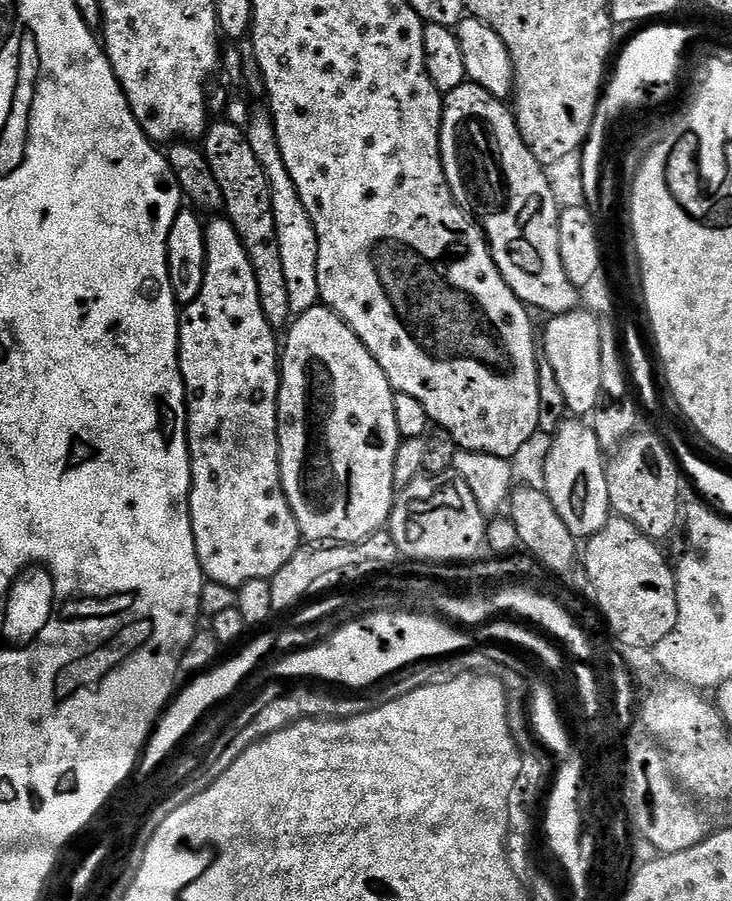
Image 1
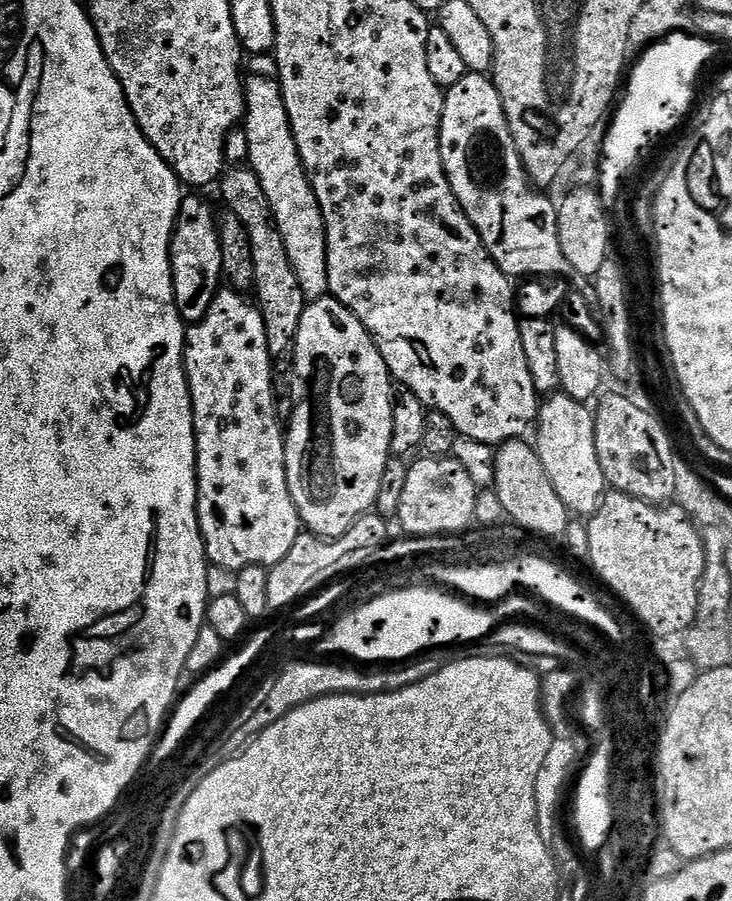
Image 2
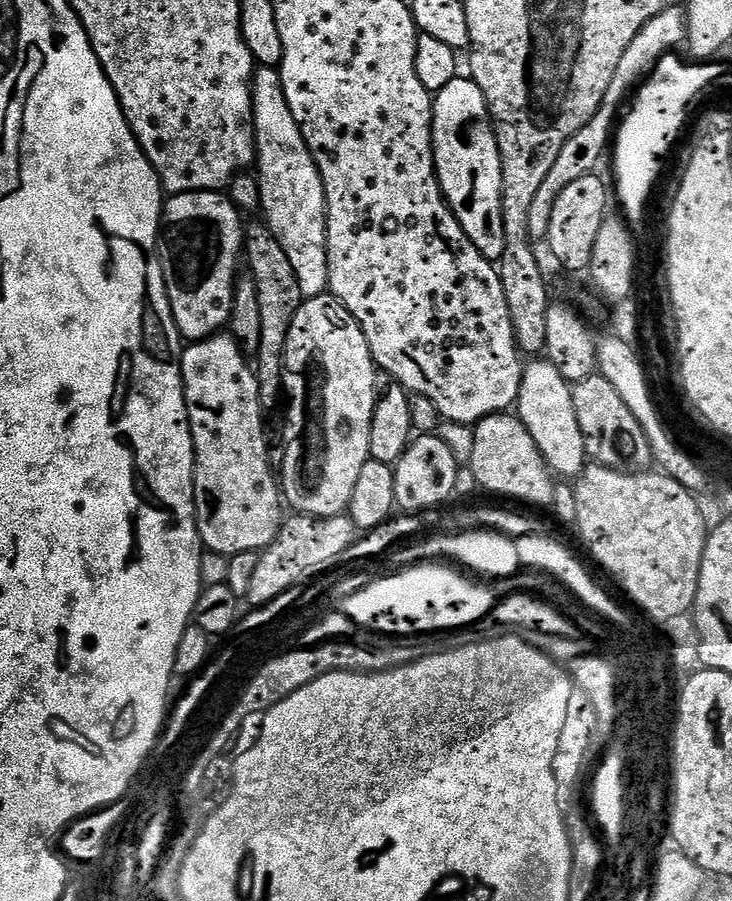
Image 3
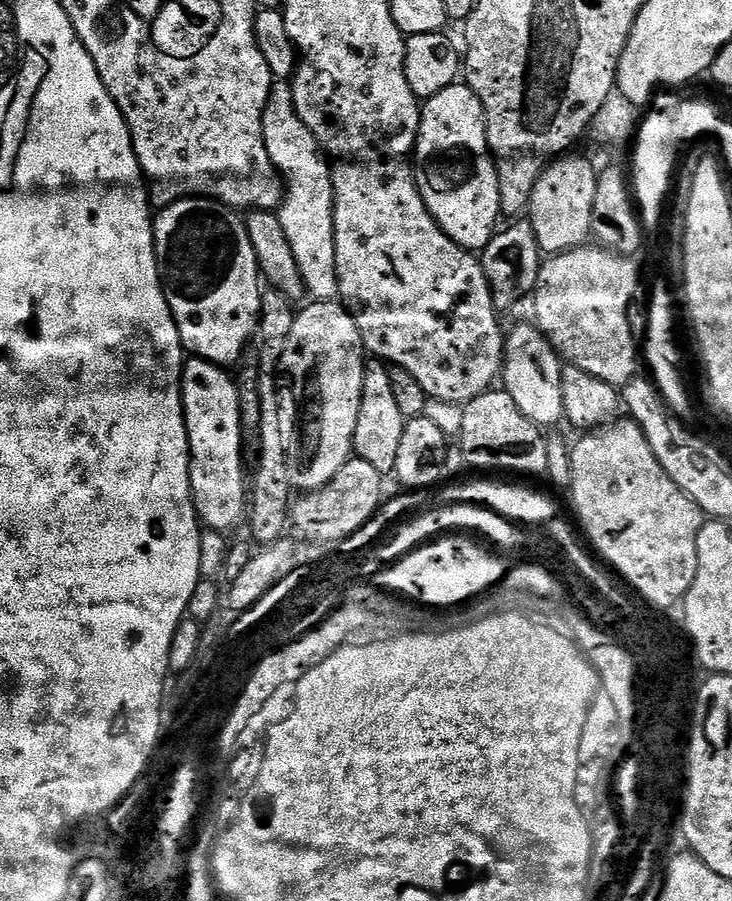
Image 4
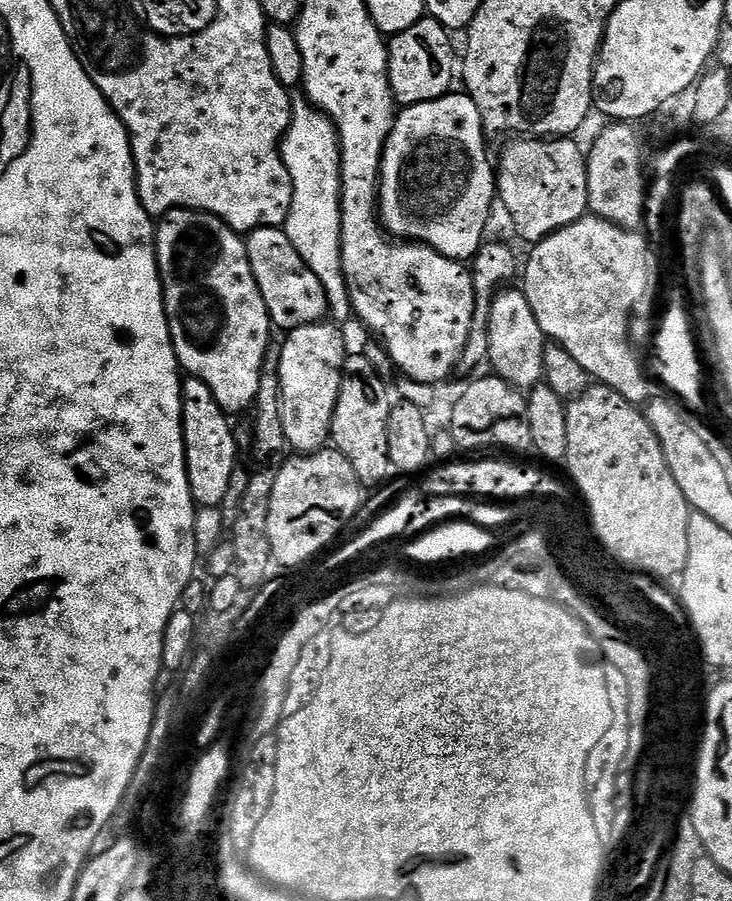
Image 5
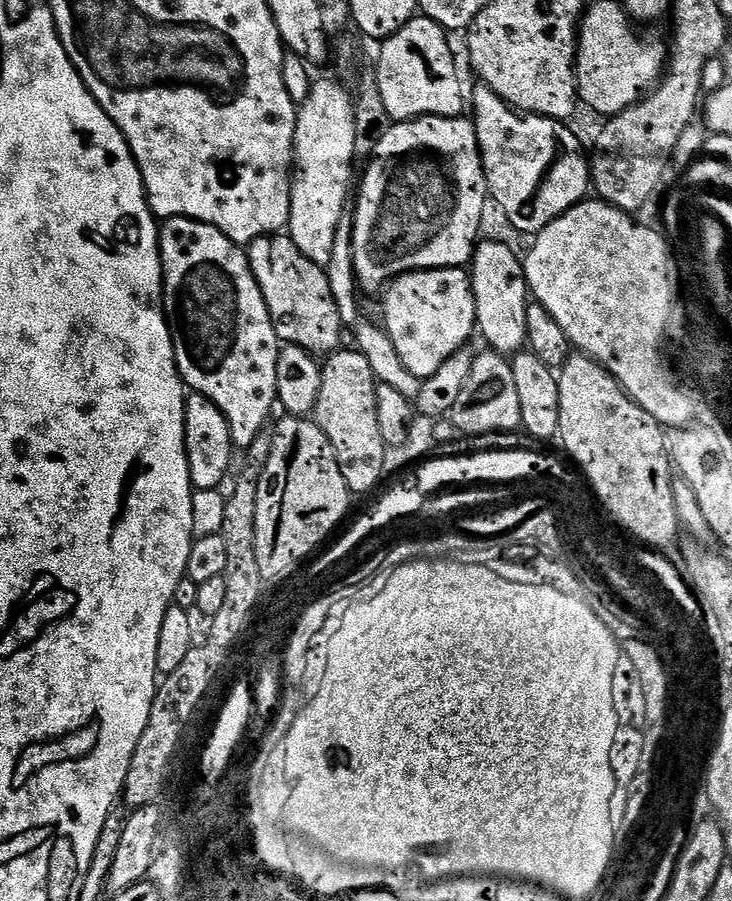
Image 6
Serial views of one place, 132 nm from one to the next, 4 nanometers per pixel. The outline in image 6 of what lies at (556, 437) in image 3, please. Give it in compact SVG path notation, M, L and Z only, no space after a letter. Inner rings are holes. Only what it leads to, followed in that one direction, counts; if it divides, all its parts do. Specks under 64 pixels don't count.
M481 239L470 261L472 293L476 299L476 327L489 349L515 354L526 344L526 310L530 303L522 260L510 246Z

